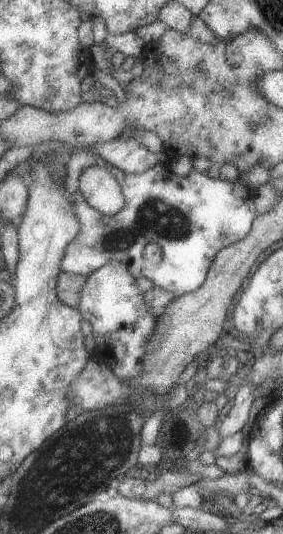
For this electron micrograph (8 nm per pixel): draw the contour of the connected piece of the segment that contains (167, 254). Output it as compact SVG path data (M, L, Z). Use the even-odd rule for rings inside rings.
M76 145L73 155L67 157L66 160L69 175L65 183L65 191L69 193L70 204L73 204L78 220L81 221L81 231L69 244L69 247L66 247L65 257L61 264L62 272L79 274L88 278L93 275L94 271L101 270L108 263L121 262L129 268L134 278L145 277L153 283L154 287L168 291L176 298L198 290L205 282L205 276L217 252L244 239L250 232L253 220L257 215L253 203L254 191L246 189L246 185L239 179L234 183L224 181L214 169L201 173L192 170L183 177L177 177L164 164L156 165L142 174L125 173L116 165L94 154L91 147ZM93 166L107 168L122 185L127 205L117 215L105 215L93 209L81 191L80 177L86 169ZM152 241L158 243L162 253L158 264L148 263L144 257L144 249Z

